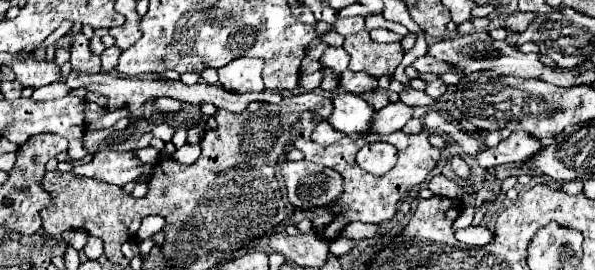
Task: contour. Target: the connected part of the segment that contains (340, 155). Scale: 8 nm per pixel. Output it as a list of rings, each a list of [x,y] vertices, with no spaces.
[[[303,112],[299,116],[299,122],[301,122],[301,130],[297,132],[295,140],[293,140],[293,146],[297,150],[301,150],[305,154],[305,160],[309,162],[315,162],[319,166],[327,166],[327,168],[333,168],[335,172],[339,172],[343,176],[343,192],[341,192],[341,198],[337,198],[337,202],[333,202],[333,206],[321,206],[321,208],[315,208],[315,214],[313,214],[313,230],[317,236],[325,238],[325,240],[335,240],[337,236],[341,236],[343,228],[355,220],[359,222],[371,222],[371,224],[381,224],[381,222],[387,222],[391,218],[395,218],[397,214],[397,204],[405,198],[405,194],[413,188],[413,186],[419,186],[427,180],[429,172],[439,164],[441,160],[441,152],[437,148],[433,148],[427,140],[429,132],[421,132],[421,134],[405,134],[405,132],[393,132],[393,134],[387,134],[383,136],[383,142],[389,142],[397,148],[399,152],[399,160],[395,164],[393,170],[389,170],[385,176],[373,176],[373,174],[367,174],[363,172],[357,162],[355,162],[355,154],[359,150],[359,142],[355,140],[345,140],[343,138],[335,144],[315,144],[309,140],[309,134],[311,130],[317,126],[311,118],[311,112]]]

